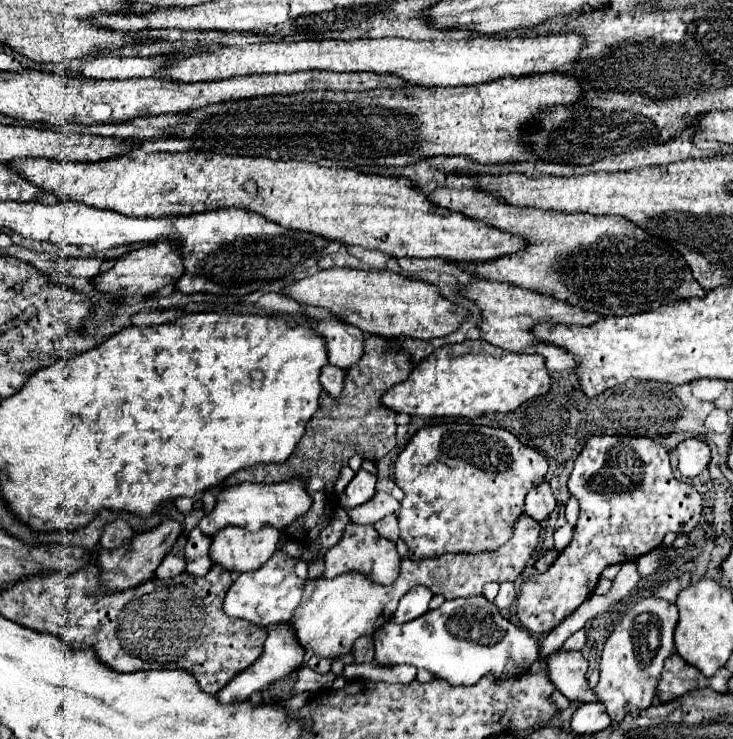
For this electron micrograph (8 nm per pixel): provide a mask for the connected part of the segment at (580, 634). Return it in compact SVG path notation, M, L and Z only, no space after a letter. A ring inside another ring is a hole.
M577 631L575 635L571 635L565 643L563 643L563 651L581 651L583 645L585 645L587 637L585 637L585 631Z

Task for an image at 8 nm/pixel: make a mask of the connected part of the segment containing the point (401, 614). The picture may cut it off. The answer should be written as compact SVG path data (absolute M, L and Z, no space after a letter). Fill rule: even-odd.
M417 587L417 589L411 589L401 601L399 601L399 607L393 615L393 621L395 623L405 623L405 621L411 621L411 619L417 619L421 617L427 609L429 609L429 601L431 601L433 593L425 587Z

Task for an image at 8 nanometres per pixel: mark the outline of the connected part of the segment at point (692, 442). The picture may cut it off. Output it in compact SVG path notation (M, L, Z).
M685 439L677 447L677 459L683 477L697 477L709 467L711 449L701 439Z

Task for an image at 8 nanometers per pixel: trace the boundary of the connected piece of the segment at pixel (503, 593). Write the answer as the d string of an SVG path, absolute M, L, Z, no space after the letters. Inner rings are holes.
M501 583L501 589L499 589L499 595L495 597L495 605L499 609L509 609L517 599L517 591L515 591L515 585L513 583Z

